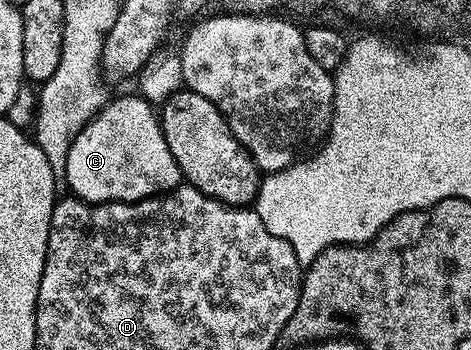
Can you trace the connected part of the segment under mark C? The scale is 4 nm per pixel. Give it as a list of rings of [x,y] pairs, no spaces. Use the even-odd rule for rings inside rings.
[[[139,94],[109,99],[92,117],[74,138],[70,154],[66,154],[62,176],[68,179],[68,188],[72,191],[69,193],[85,204],[135,204],[138,200],[170,192],[182,184],[180,167],[178,162],[174,162],[174,154],[170,154],[170,146],[166,146],[166,138],[160,129],[157,109]]]

